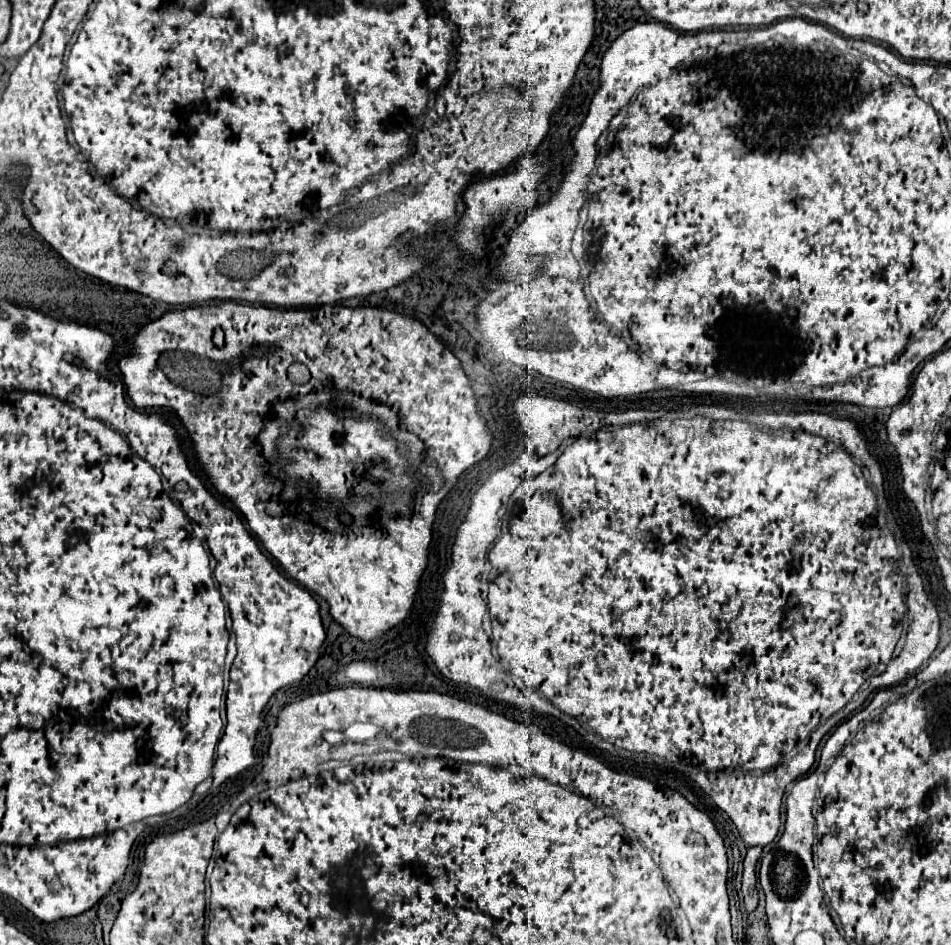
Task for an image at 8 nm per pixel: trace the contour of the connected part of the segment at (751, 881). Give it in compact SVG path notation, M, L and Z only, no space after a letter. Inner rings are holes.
M750 847L744 857L744 875L742 875L742 893L746 911L754 911L758 905L758 891L756 891L756 863L760 859L762 847Z

